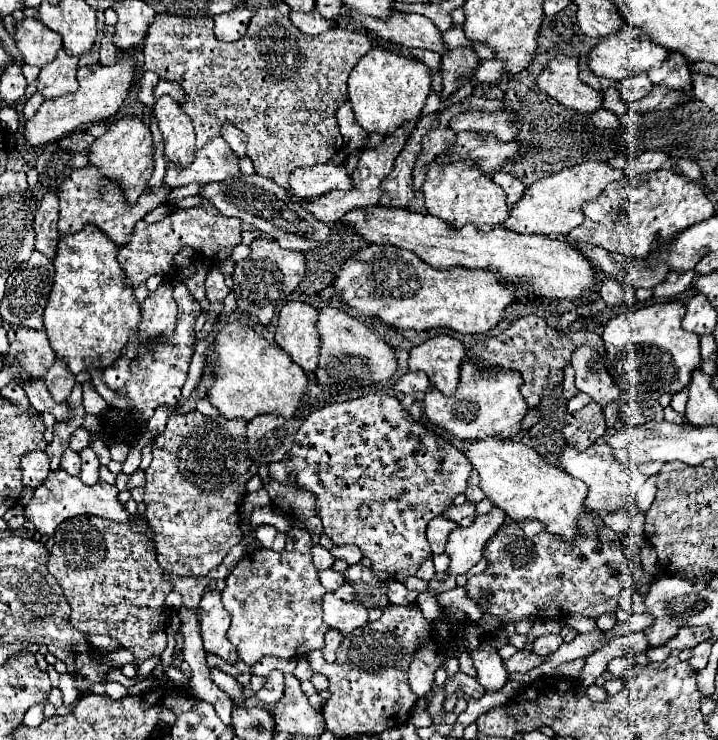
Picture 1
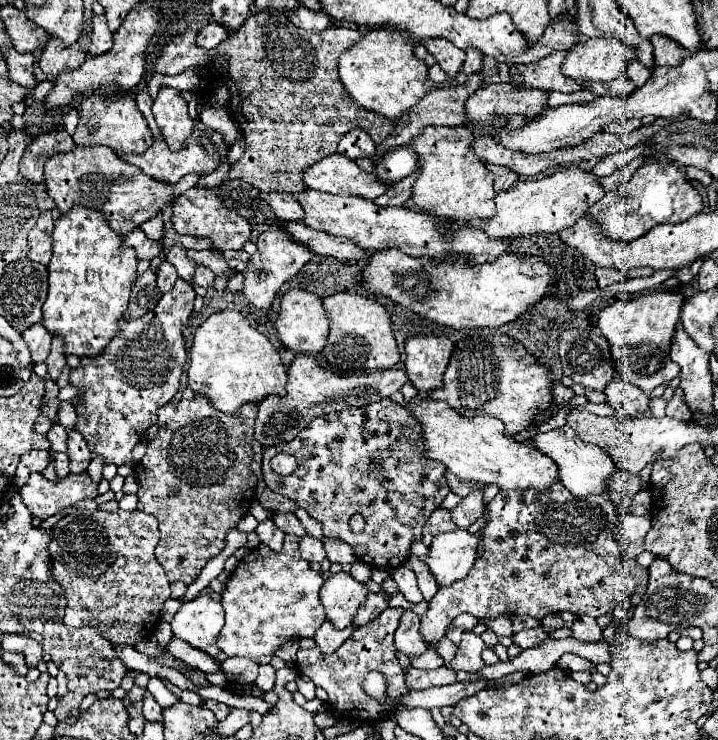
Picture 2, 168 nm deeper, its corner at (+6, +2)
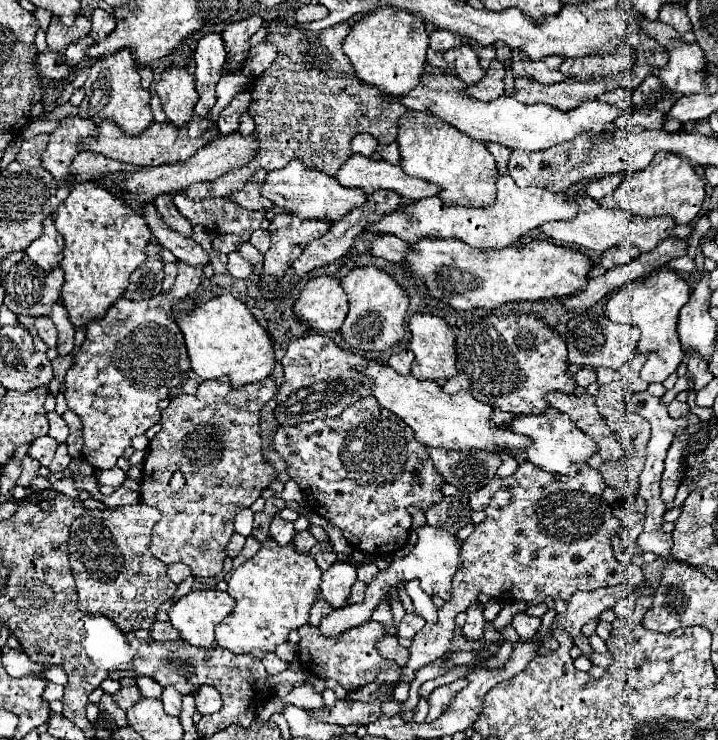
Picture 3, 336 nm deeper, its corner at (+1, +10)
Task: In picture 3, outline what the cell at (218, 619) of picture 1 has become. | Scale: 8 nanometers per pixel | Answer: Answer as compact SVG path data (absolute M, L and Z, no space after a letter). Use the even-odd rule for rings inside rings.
M194 590L182 596L170 610L170 624L192 646L214 648L214 628L234 610L234 600L220 590Z

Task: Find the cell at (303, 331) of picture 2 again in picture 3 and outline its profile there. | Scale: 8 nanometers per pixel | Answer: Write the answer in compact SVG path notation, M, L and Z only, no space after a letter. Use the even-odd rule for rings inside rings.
M316 276L306 282L292 312L314 330L336 332L346 318L348 298L338 280Z

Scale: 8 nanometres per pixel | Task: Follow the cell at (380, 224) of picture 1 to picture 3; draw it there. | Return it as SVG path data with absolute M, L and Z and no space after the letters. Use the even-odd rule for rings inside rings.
M300 160L290 162L282 170L270 172L266 176L260 192L268 200L272 200L276 206L284 208L290 214L296 214L298 218L304 218L304 220L328 220L330 224L342 220L346 214L350 214L350 210L360 208L360 206L364 206L368 202L368 196L362 190L344 188L332 176L328 176L324 172L314 172L314 170L306 168Z

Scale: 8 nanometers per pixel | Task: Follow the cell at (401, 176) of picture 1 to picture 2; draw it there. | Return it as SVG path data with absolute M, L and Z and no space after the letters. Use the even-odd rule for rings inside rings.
M411 146L387 150L385 156L377 160L377 166L375 166L375 174L389 184L397 184L399 180L403 180L415 170L417 170L417 154L413 152Z

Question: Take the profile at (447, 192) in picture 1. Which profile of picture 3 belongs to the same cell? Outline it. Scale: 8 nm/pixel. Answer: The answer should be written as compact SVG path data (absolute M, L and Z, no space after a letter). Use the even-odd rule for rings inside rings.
M408 112L400 120L398 144L402 156L402 170L410 176L422 178L440 188L440 200L444 204L462 204L472 208L484 208L496 200L498 168L494 156L480 140L462 134L458 128L426 112Z

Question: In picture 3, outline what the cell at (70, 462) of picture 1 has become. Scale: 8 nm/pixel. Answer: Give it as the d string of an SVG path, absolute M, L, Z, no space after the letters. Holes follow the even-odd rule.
M60 444L58 446L58 450L56 450L56 456L54 456L54 460L52 460L52 464L48 466L52 472L62 472L62 470L66 470L68 468L68 464L70 464L70 454L68 454L68 448L66 448L66 444Z

